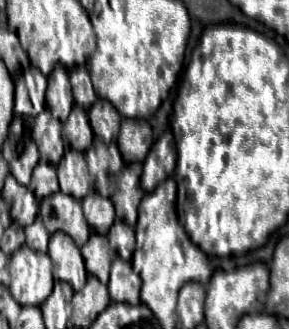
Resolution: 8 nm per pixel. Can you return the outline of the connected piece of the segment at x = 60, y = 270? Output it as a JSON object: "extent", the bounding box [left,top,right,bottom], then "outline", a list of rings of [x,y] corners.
{"extent":[49,231,87,291],"outline":[[[57,231],[49,239],[49,257],[53,264],[53,278],[69,283],[75,291],[79,291],[87,281],[85,263],[81,257],[81,249],[67,235]]]}

